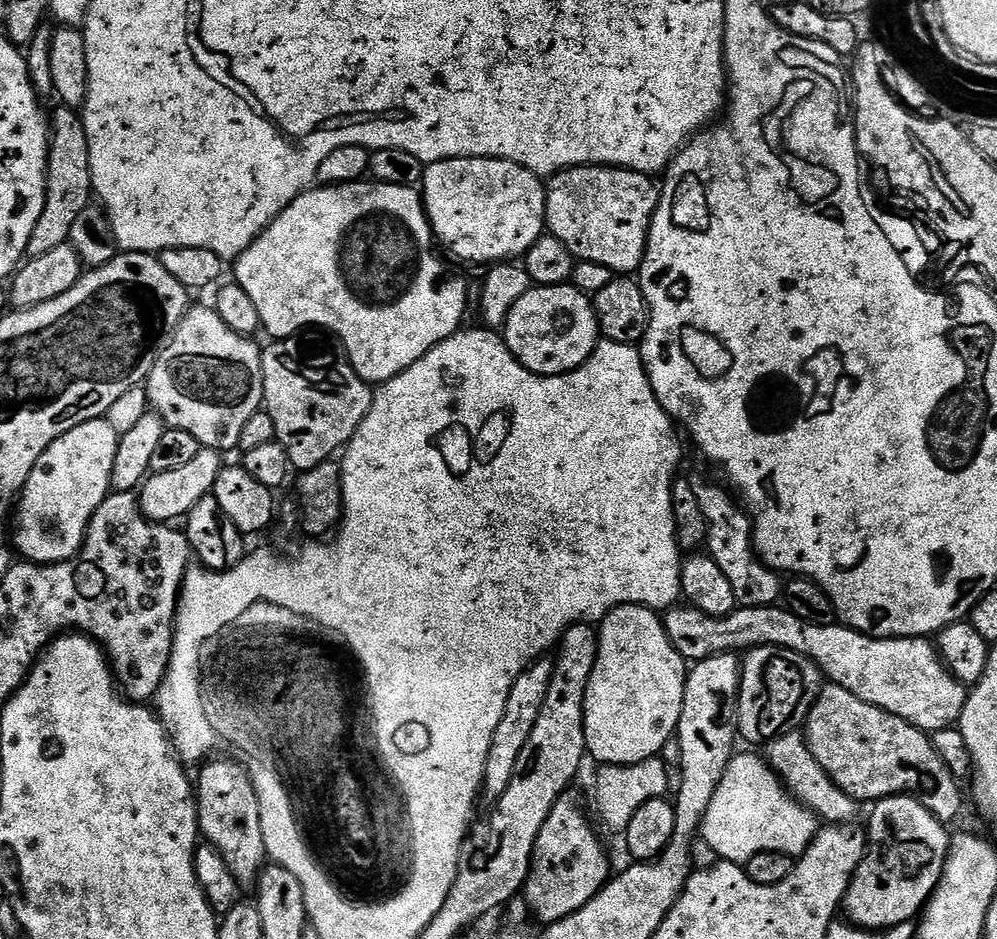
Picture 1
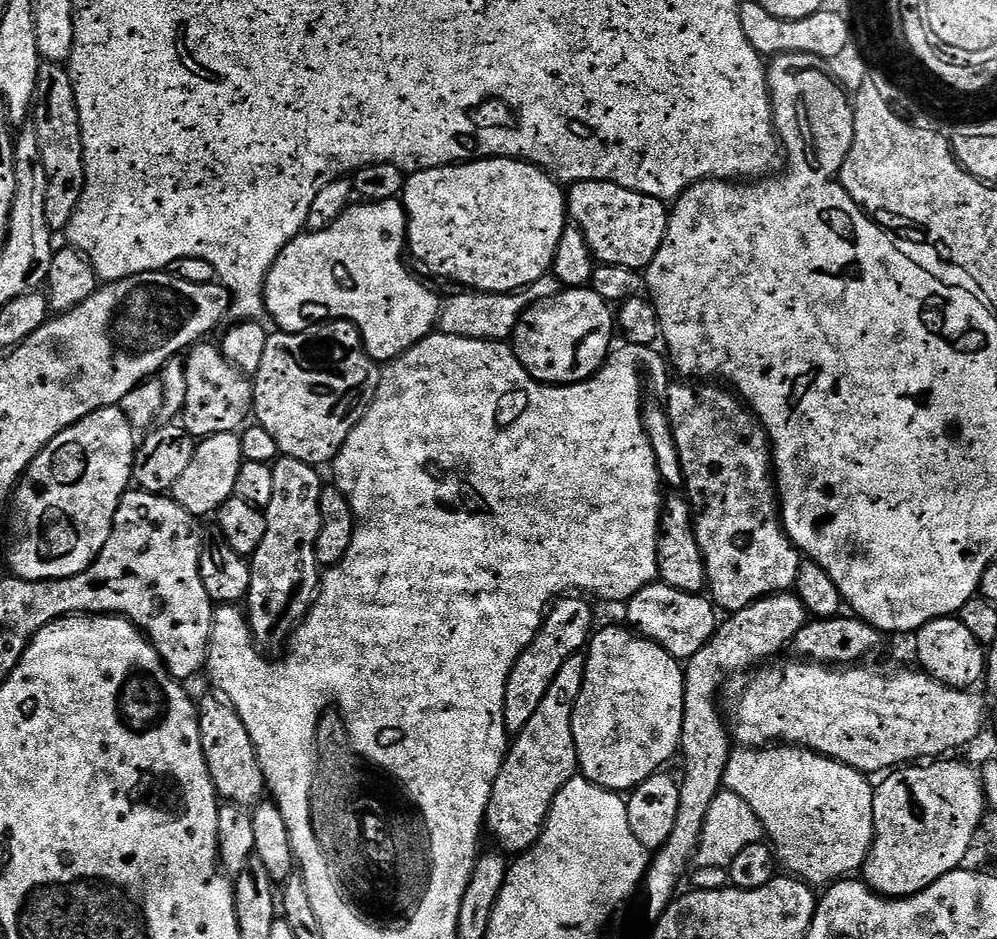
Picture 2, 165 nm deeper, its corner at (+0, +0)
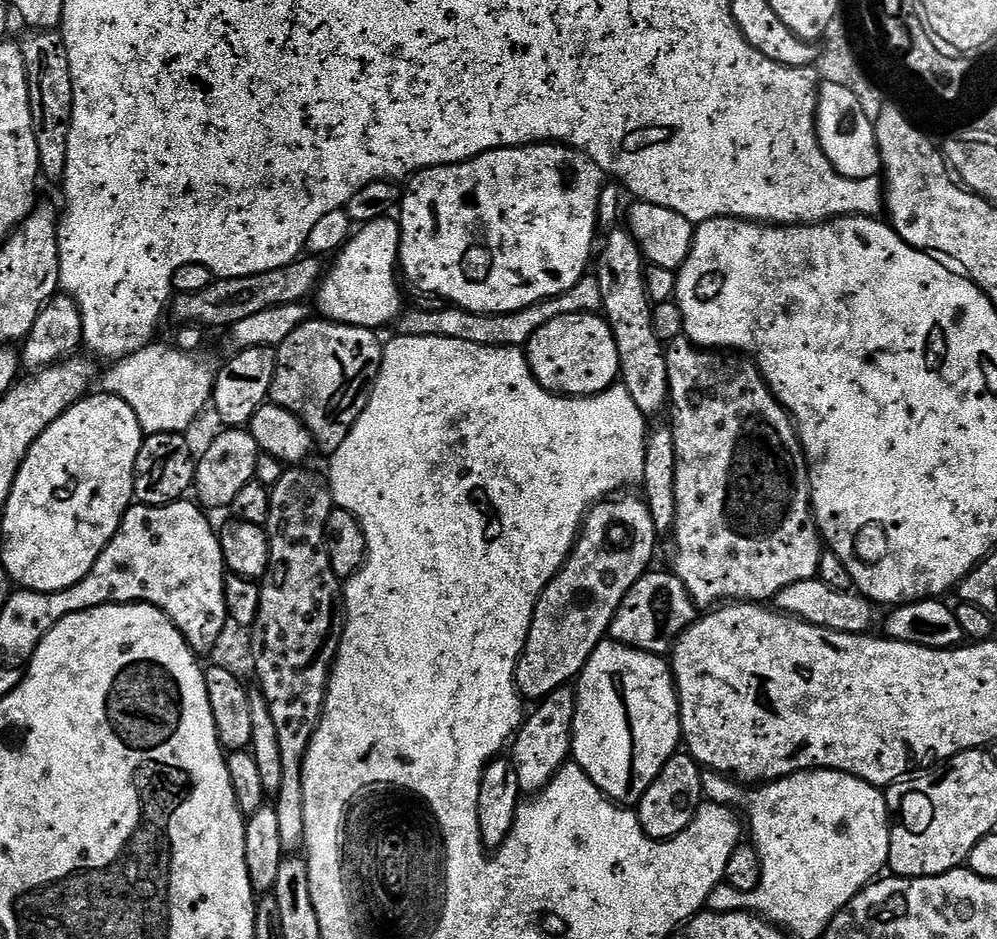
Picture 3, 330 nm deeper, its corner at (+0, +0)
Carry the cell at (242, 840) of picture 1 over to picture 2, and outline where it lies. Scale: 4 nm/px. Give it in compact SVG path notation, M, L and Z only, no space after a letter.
M208 690L204 697L199 697L198 715L202 750L217 796L221 801L241 806L261 803L263 796L260 795L265 795L266 792L262 766L254 742L250 738L250 730L246 730L238 710L234 710L234 702L230 702L226 694Z

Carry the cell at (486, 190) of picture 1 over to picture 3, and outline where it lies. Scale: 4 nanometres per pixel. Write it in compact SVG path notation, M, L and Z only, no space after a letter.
M523 144L520 148L495 148L486 154L478 154L473 160L461 164L443 164L437 168L424 168L407 181L398 201L398 223L400 225L400 255L398 268L416 288L441 296L449 305L465 308L474 314L510 314L526 306L552 300L558 294L570 290L589 271L594 260L594 230L597 229L596 211L600 205L601 177L597 169L589 164L573 148L562 144Z

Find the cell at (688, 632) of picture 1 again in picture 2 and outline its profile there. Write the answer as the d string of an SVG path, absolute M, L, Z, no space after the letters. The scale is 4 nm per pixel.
M663 582L647 584L645 588L638 590L638 594L627 601L626 608L627 623L639 635L662 646L675 660L681 662L687 662L691 656L698 654L698 650L702 650L702 646L710 642L718 627L717 609L707 595L674 590Z

